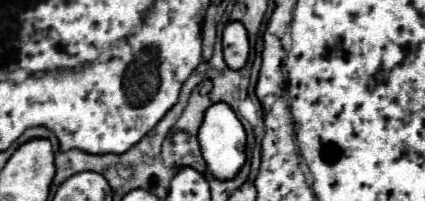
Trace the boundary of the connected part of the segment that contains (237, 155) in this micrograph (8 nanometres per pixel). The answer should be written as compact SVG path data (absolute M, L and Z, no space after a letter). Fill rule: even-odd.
M216 103L206 111L200 133L198 133L198 141L202 147L202 157L206 161L206 167L210 169L210 173L216 179L220 179L220 181L234 179L238 175L238 171L244 167L244 163L246 163L246 133L244 133L240 119L226 103Z

